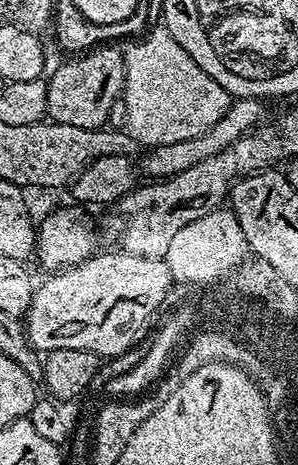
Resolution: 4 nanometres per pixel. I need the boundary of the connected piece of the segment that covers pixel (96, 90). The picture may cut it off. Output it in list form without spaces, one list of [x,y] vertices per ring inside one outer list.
[[[100,46],[86,54],[67,58],[59,69],[47,80],[47,116],[54,123],[65,126],[81,126],[82,128],[102,128],[108,122],[115,103],[120,103],[125,82],[125,62],[123,61],[124,49],[119,46]]]

